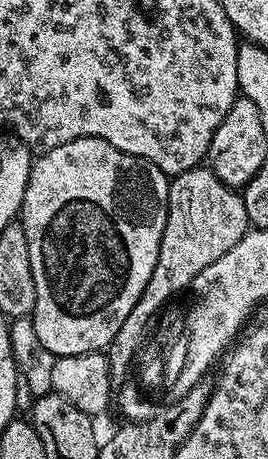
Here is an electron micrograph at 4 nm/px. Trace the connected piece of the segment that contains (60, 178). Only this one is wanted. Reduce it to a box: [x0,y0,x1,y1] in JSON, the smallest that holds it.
[20,138,170,358]

